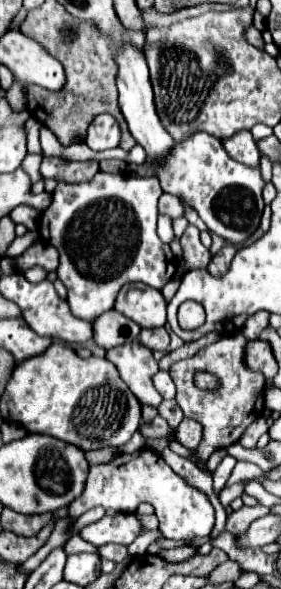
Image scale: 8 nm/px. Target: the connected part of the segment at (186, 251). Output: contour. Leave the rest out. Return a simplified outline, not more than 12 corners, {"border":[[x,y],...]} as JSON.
{"border":[[199,229],[183,233],[183,263],[187,271],[207,267],[211,251],[201,245]]}

